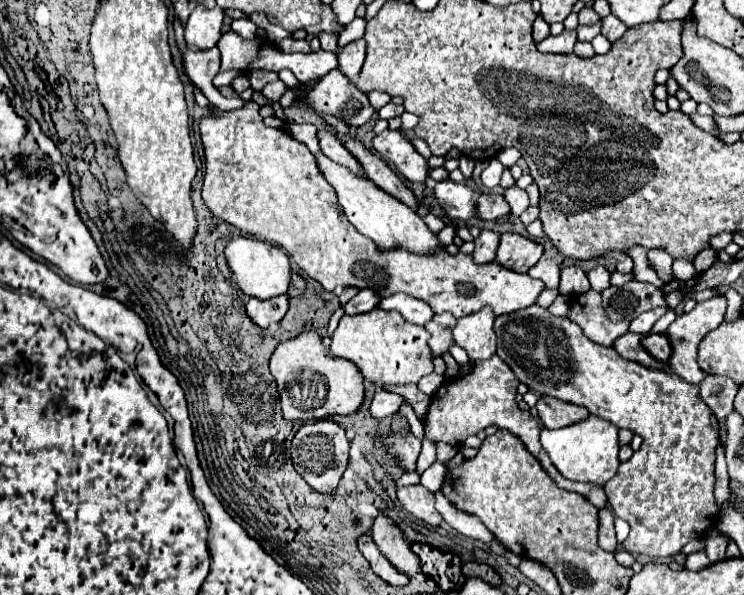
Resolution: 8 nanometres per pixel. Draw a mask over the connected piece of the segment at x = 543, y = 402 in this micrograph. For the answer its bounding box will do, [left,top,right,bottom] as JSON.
[536,396,588,428]

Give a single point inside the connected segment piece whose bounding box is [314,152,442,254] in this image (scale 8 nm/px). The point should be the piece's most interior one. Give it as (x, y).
(373, 212)

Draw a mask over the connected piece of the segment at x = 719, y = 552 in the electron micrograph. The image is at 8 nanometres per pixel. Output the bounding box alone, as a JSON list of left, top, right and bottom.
[706,534,728,562]

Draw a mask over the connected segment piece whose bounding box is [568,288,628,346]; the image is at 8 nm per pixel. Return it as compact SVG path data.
M592 288L584 294L570 296L568 304L568 318L572 318L584 330L584 334L600 346L612 346L618 336L628 332L628 322L612 322L608 318L602 308L600 292Z

